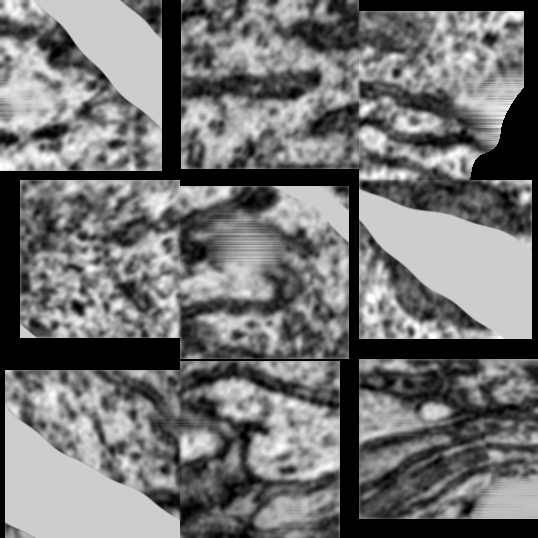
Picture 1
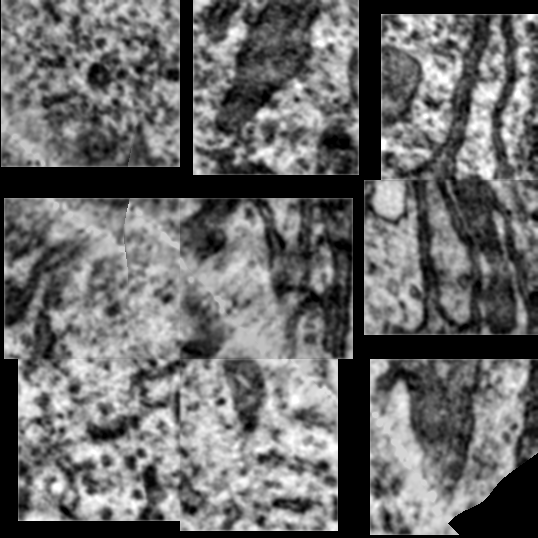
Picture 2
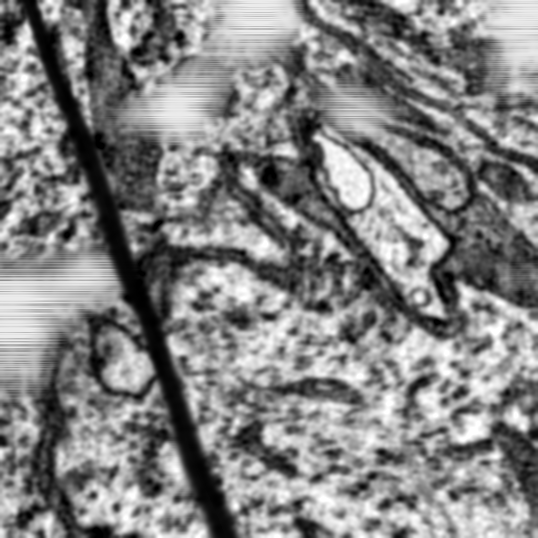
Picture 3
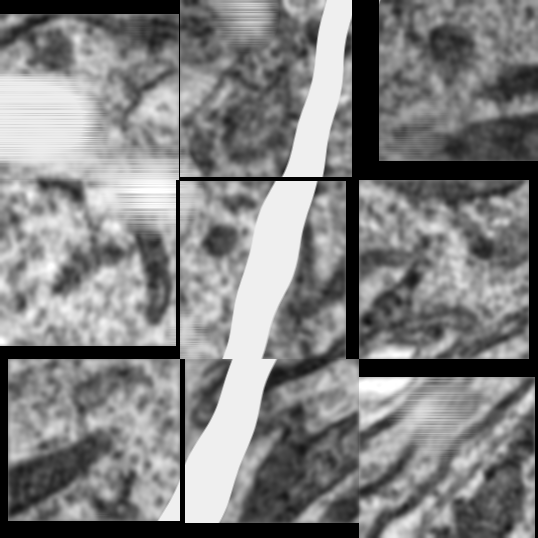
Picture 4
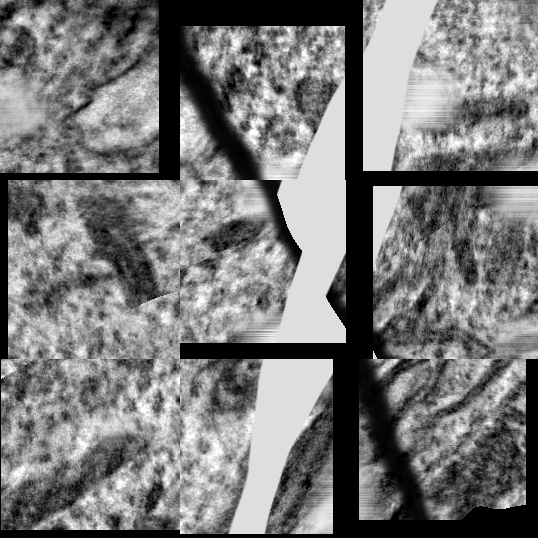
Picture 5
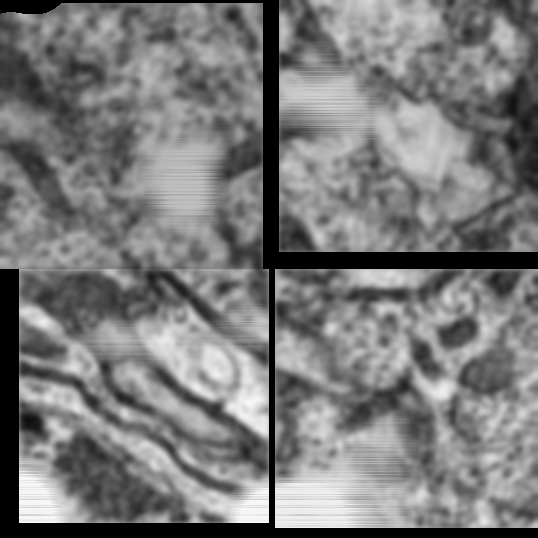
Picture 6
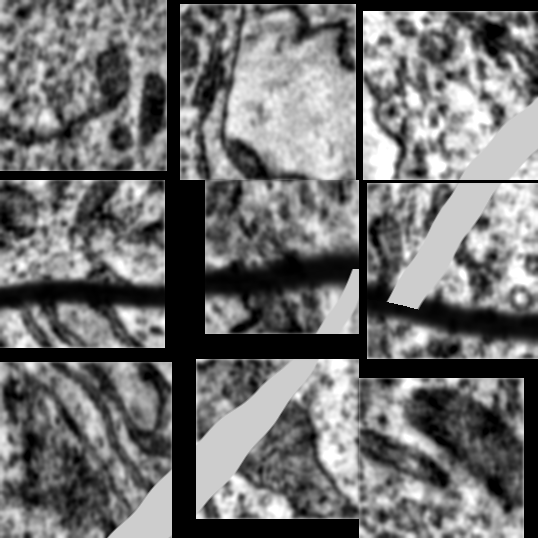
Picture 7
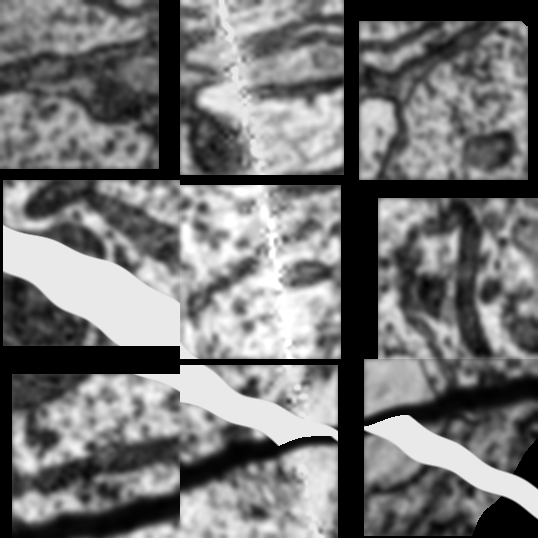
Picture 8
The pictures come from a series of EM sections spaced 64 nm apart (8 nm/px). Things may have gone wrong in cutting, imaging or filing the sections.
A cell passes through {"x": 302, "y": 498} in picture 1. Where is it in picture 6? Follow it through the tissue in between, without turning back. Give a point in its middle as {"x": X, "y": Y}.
{"x": 139, "y": 382}

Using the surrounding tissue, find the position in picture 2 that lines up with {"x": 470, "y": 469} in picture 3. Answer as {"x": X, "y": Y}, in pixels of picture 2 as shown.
{"x": 271, "y": 512}

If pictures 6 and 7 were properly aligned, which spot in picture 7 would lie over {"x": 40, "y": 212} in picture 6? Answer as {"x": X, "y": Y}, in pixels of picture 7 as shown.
{"x": 377, "y": 470}

